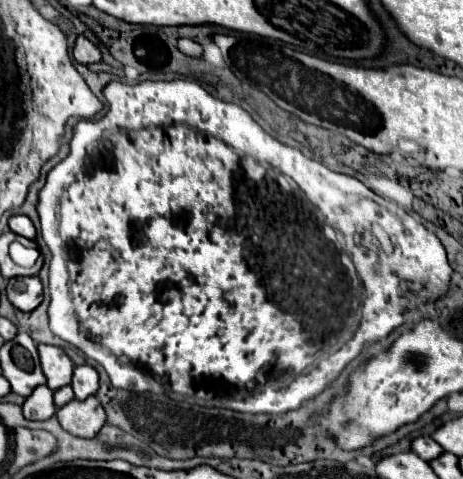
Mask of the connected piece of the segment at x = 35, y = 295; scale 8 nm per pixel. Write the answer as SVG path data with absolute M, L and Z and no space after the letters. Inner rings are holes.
M37 276L11 278L7 284L7 298L21 312L35 310L43 300L41 294L43 294L43 286L41 286L41 280Z

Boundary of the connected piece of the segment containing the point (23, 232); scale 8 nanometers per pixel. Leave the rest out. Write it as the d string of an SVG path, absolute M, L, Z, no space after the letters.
M11 216L9 228L15 234L19 234L19 236L25 236L29 240L35 240L35 226L33 226L33 222L27 216Z

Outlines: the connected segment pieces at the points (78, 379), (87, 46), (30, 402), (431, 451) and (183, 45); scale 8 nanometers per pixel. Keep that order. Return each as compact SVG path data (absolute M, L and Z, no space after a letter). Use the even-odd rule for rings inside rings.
M89 364L75 366L71 388L73 388L77 400L85 400L87 396L97 394L97 390L99 390L99 374L97 374L97 370L93 366L89 366Z
M79 36L79 38L77 38L73 56L75 56L75 60L77 60L79 64L101 62L101 50L99 50L91 40L87 40L85 36Z
M37 386L23 404L23 416L29 420L47 420L55 414L53 392L49 386Z
M421 436L421 438L415 438L413 440L413 450L423 458L423 460L435 460L439 458L445 450L431 438L431 436Z
M179 38L179 42L177 42L177 48L179 48L183 54L187 54L187 56L193 56L193 58L199 58L199 56L203 56L203 48L201 48L197 42L193 42L193 40L187 40L187 38Z

